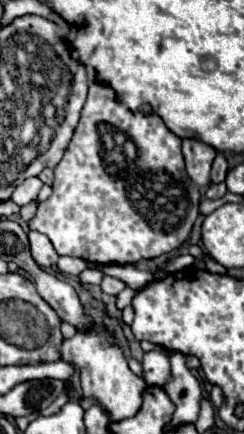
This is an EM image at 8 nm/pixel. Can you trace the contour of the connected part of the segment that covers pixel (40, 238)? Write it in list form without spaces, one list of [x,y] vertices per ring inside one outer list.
[[[29,231],[29,243],[31,243],[31,255],[39,267],[53,267],[57,263],[59,255],[47,235],[39,231]]]

